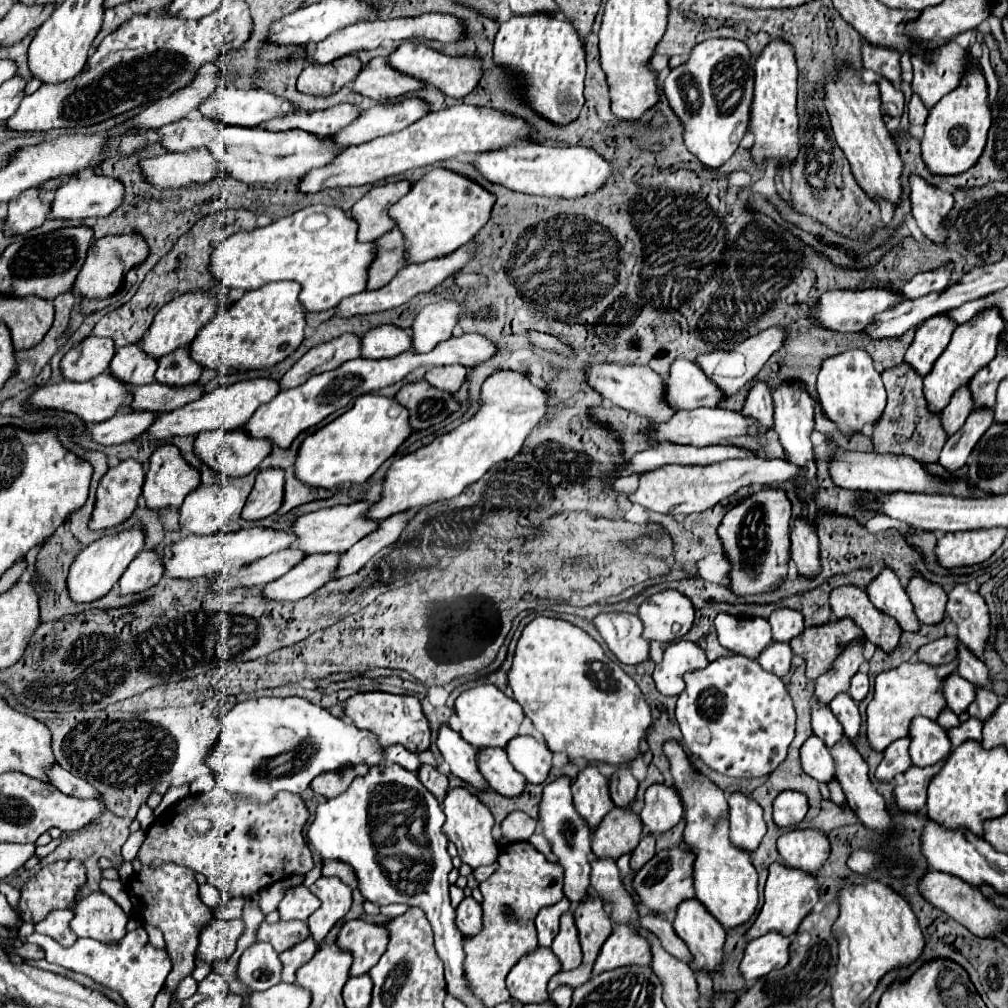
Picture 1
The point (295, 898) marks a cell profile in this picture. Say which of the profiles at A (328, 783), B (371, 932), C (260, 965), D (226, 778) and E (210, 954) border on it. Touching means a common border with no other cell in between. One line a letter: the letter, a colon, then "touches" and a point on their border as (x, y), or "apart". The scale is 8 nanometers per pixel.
A: apart
B: apart
C: apart
D: apart
E: apart

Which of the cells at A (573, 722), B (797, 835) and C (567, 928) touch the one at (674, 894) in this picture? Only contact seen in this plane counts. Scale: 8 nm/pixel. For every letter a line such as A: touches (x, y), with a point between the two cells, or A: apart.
A: apart
B: apart
C: apart

